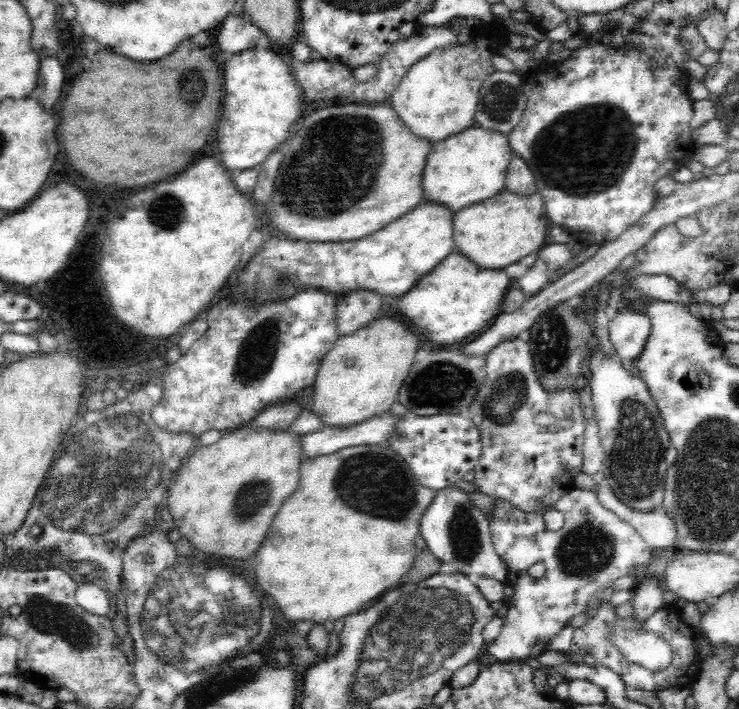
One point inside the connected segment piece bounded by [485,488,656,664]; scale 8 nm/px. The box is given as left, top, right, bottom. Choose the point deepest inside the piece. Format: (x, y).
(594, 548)

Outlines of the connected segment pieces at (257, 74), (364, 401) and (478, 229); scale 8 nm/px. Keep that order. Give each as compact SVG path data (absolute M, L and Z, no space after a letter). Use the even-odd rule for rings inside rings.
M227 16L226 22L219 32L218 46L228 55L226 68L224 68L224 86L226 86L226 98L224 98L224 114L218 122L218 142L222 154L222 162L228 170L248 170L258 168L266 162L268 156L282 146L282 142L288 138L290 128L294 122L300 121L302 114L303 90L296 82L291 70L281 58L279 51L260 51L256 48L260 30L247 21L246 17Z
M390 313L381 319L372 320L364 328L340 335L320 364L314 382L315 393L312 412L324 421L324 426L340 428L362 422L378 413L390 410L394 396L399 394L402 383L406 380L412 365L420 358L420 352L418 352L420 346L422 344L418 342L418 336L412 332L412 327L405 319ZM350 358L356 358L355 365L351 367L346 365Z
M506 189L458 209L453 221L455 250L488 269L506 268L538 252L547 244L546 236L551 227L540 193L520 194Z

